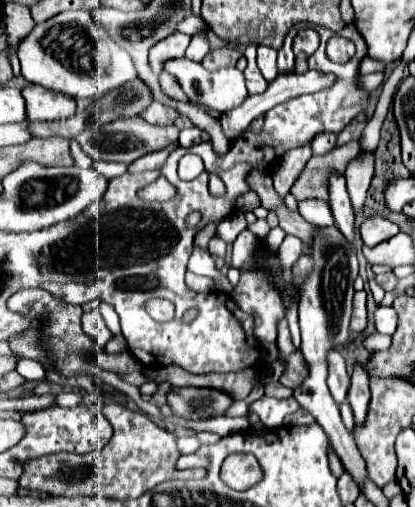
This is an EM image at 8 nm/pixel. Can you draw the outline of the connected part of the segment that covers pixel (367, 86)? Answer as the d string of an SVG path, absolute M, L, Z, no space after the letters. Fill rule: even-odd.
M369 73L369 75L359 75L359 81L361 81L361 85L363 85L363 89L367 91L367 93L371 93L371 91L375 91L381 83L383 83L383 79L385 79L385 75L383 73Z

